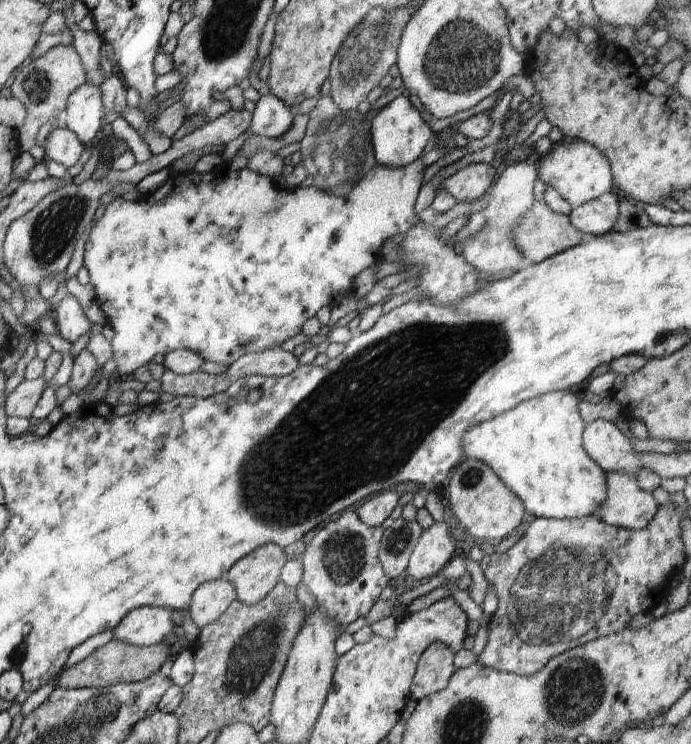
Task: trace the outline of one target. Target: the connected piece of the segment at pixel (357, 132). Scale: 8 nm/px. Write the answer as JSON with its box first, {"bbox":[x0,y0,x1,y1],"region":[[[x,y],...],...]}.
{"bbox":[300,94,377,196],"region":[[[331,94],[320,96],[316,107],[308,115],[308,128],[300,140],[302,166],[314,178],[313,185],[334,196],[348,194],[374,164],[377,164],[370,134],[370,121],[357,109],[342,112],[334,104]]]}

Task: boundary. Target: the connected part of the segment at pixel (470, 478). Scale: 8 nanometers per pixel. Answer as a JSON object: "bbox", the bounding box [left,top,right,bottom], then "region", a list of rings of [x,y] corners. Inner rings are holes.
{"bbox":[449,458,526,543],"region":[[[463,458],[460,464],[453,467],[451,475],[449,501],[464,529],[479,542],[495,543],[502,541],[502,538],[507,541],[511,539],[512,532],[522,524],[526,510],[522,500],[494,474],[492,468],[482,461]]]}

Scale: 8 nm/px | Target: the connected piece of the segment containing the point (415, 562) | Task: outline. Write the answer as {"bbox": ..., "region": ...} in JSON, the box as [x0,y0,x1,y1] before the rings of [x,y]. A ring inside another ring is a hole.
{"bbox":[407,521,454,582],"region":[[[435,521],[424,530],[410,555],[407,571],[410,581],[425,582],[444,568],[454,554],[454,540],[444,521]]]}

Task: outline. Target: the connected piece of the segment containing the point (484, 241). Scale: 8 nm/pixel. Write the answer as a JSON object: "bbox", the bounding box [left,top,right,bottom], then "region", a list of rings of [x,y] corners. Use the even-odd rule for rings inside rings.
{"bbox":[463,161,538,277],"region":[[[520,161],[506,167],[490,188],[488,206],[481,212],[486,219],[485,225],[474,238],[467,240],[463,247],[466,262],[472,264],[476,270],[484,272],[485,276],[489,277],[498,272],[506,272],[506,270],[516,272],[525,265],[522,252],[512,242],[512,230],[520,222],[518,218],[522,218],[526,212],[530,212],[530,208],[534,204],[532,190],[536,179],[538,179],[538,175],[534,164]]]}

